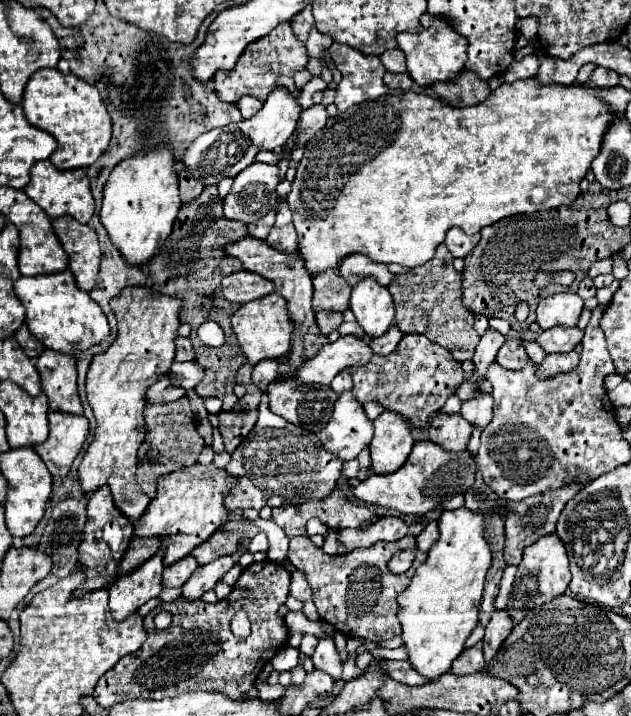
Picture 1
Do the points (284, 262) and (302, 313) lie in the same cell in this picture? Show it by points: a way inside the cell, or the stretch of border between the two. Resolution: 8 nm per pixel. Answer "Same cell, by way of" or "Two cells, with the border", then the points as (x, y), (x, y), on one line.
Same cell, by way of (297, 268)

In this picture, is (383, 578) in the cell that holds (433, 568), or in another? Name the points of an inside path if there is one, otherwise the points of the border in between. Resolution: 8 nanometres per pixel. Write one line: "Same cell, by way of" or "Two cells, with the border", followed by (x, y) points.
Two cells, with the border (398, 616), (400, 610), (398, 595), (404, 593), (410, 586), (414, 573), (416, 573), (418, 567), (422, 566), (422, 563), (426, 562), (427, 554)

